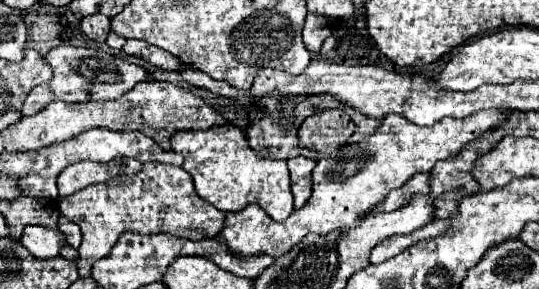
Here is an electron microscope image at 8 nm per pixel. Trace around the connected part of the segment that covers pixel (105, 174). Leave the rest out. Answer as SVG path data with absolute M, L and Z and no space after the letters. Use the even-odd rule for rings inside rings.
M122 158L115 159L115 161L109 161L109 163L96 163L89 160L79 161L66 167L57 177L59 197L73 195L87 185L109 181L117 175L139 173L141 169L143 169L143 163L133 158L128 158L127 161L123 161Z

